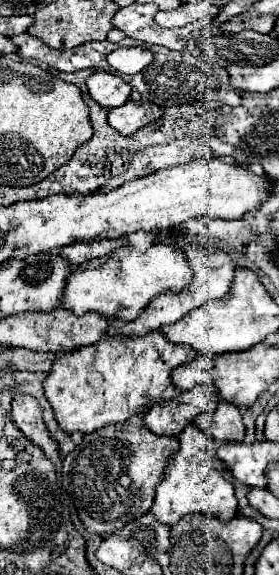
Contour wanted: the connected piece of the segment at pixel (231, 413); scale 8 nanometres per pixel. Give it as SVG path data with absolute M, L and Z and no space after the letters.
M221 401L217 411L213 413L207 433L219 441L243 441L245 425L241 421L241 411L233 407L233 403Z

